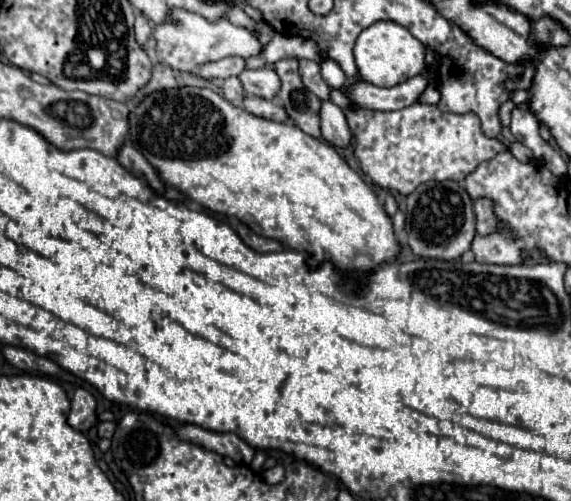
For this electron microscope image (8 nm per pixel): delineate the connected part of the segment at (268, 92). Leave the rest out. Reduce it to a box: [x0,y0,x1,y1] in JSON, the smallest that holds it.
[239,67,281,99]

